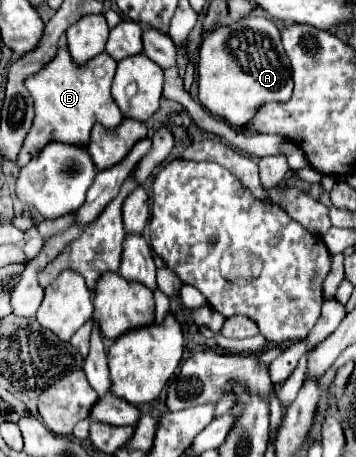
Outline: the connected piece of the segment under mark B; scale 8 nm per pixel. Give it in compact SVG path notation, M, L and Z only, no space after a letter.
M64 47L58 49L56 57L46 63L38 73L30 75L24 85L34 99L36 117L30 133L24 139L24 147L16 159L16 165L24 167L48 141L86 145L94 123L102 123L108 129L116 127L124 117L120 115L120 109L110 95L114 71L116 61L106 51L102 55L92 57L86 65L76 65L70 59L70 51Z

